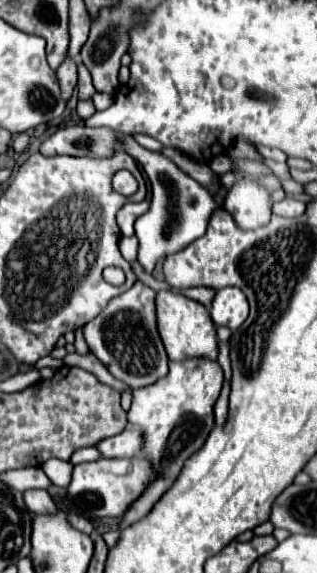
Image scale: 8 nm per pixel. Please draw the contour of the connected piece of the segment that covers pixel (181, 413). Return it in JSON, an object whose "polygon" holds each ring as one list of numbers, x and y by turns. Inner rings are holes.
{"polygon":[[188,359,182,363,170,361,170,371,164,379,134,391,128,421,142,431,144,441,140,455,148,459,154,479,144,489,144,493,126,509,120,519,120,529,126,529,146,517,156,501,174,485,184,467,184,461,192,457,192,453,200,451,200,447,206,443,206,437,214,427,214,403,220,395,222,381,224,377,220,365,208,359]]}

